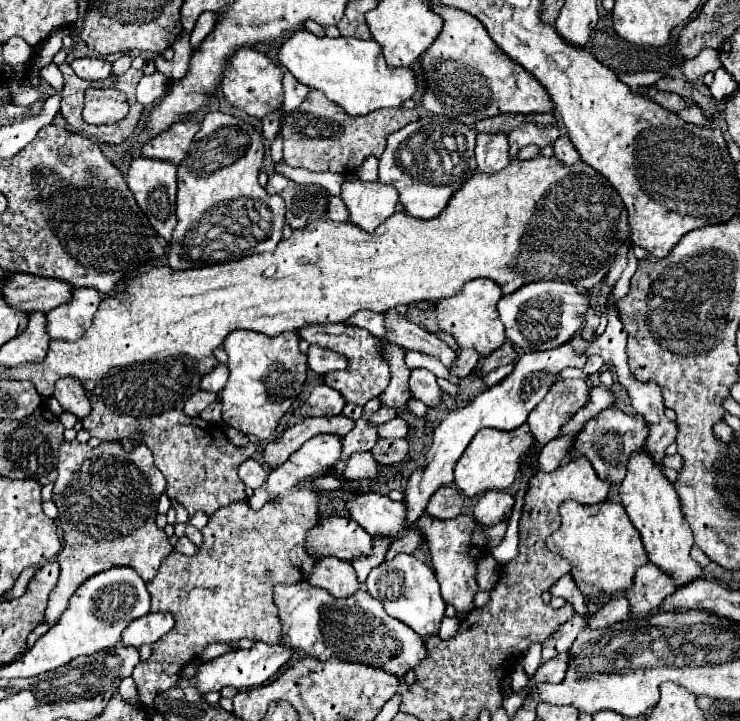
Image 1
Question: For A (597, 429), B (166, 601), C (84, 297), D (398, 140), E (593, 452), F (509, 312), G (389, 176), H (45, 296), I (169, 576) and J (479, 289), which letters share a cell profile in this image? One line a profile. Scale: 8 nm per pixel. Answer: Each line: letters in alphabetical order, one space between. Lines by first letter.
A E
B I
C
D G
F
H
J

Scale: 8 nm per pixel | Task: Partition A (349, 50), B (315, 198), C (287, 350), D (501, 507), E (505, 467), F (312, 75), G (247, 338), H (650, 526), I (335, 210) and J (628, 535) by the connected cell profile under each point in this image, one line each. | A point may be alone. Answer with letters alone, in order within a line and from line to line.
A F
B
C G
D
E
H
I
J

